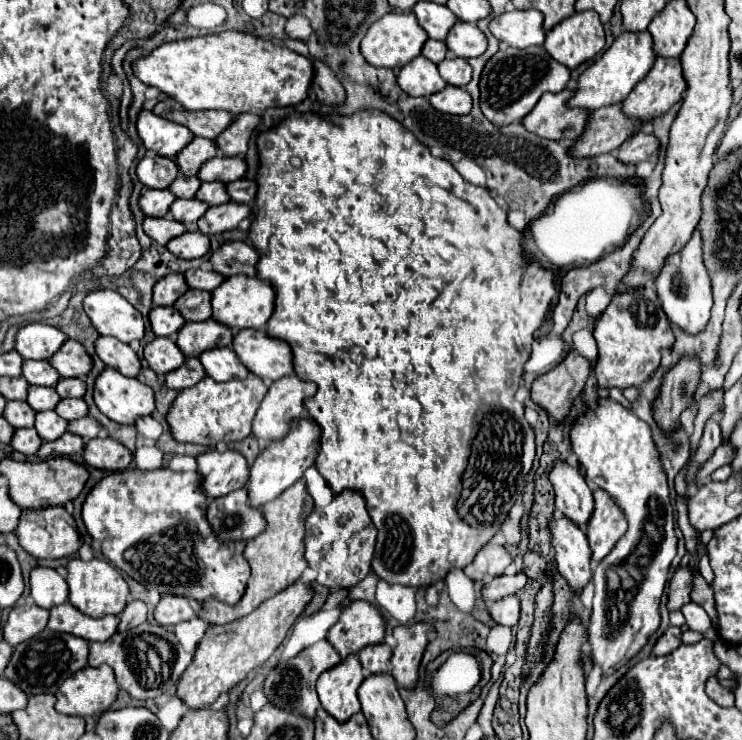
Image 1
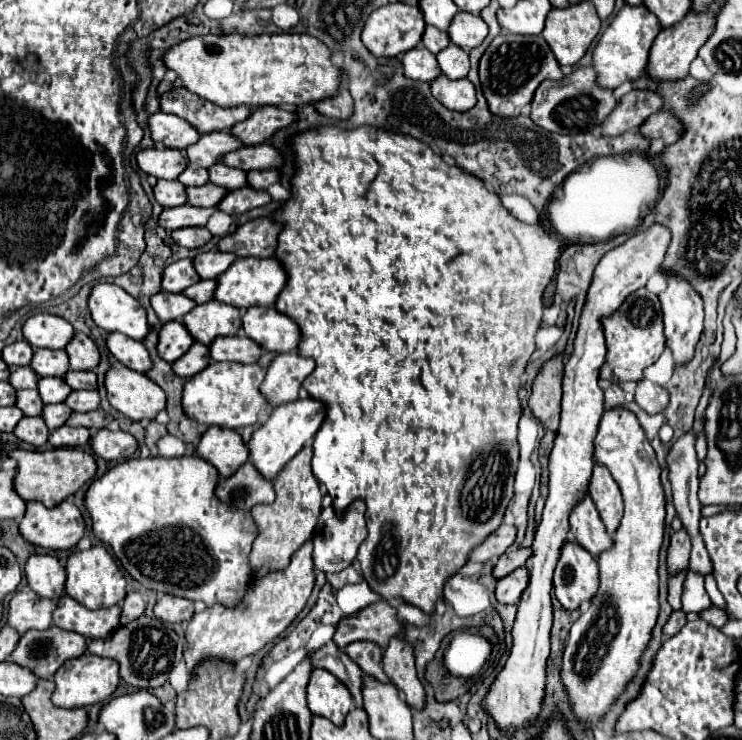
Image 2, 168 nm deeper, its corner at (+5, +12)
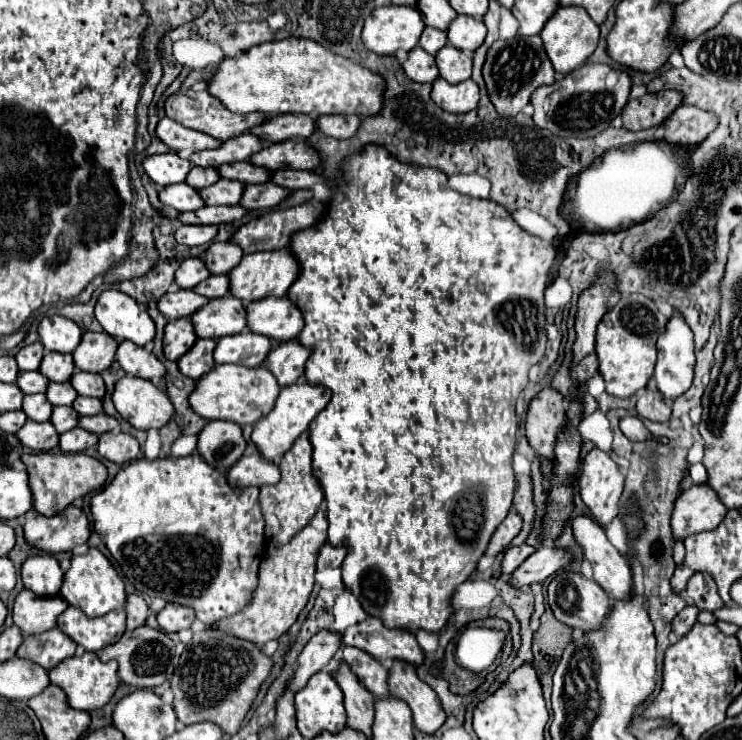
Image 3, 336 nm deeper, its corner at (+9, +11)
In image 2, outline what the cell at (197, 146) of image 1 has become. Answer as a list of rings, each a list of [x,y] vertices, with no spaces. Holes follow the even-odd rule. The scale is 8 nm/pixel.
[[[209,132],[207,136],[201,136],[195,144],[187,148],[187,158],[195,166],[209,168],[219,160],[219,156],[237,150],[241,146],[239,140],[235,140],[229,132]]]

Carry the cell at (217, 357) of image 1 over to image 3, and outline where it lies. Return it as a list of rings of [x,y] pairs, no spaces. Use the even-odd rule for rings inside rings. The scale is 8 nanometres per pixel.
[[[243,331],[239,335],[231,337],[221,337],[215,347],[215,361],[217,363],[237,363],[243,367],[261,367],[271,351],[271,339],[269,337],[259,337],[259,333],[249,333]]]

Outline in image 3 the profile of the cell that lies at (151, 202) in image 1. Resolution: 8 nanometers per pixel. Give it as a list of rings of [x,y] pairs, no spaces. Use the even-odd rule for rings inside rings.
[[[177,183],[177,185],[169,185],[165,187],[161,193],[159,193],[159,199],[169,205],[169,207],[175,207],[179,213],[185,213],[185,211],[195,211],[195,209],[201,209],[205,203],[203,199],[199,197],[199,191],[189,187],[187,183]]]

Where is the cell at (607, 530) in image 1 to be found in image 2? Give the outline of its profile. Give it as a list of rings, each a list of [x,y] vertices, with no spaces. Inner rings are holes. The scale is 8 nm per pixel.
[[[605,466],[593,468],[593,476],[589,480],[589,496],[599,510],[607,534],[613,534],[623,516],[623,494],[619,492],[619,486]]]

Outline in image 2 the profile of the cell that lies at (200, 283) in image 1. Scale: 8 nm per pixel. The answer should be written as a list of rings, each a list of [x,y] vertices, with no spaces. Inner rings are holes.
[[[211,250],[211,252],[197,254],[193,258],[193,268],[201,278],[217,278],[219,274],[223,274],[231,266],[231,262],[235,258],[237,258],[235,254],[225,254],[225,252]]]

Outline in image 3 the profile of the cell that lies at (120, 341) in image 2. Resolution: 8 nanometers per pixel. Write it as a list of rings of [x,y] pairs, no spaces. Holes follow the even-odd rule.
[[[121,341],[117,349],[117,361],[123,367],[127,375],[141,377],[141,379],[153,379],[165,375],[165,365],[143,347],[137,347],[131,341]]]

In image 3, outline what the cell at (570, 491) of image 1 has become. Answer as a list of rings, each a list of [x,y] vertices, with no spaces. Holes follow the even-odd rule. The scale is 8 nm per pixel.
[[[577,517],[573,519],[573,533],[577,543],[583,549],[585,559],[591,563],[593,571],[595,571],[595,581],[601,585],[601,589],[605,589],[615,601],[617,599],[629,599],[633,595],[633,575],[631,575],[631,567],[627,563],[627,559],[609,543],[605,531],[601,529],[601,525],[589,517]]]

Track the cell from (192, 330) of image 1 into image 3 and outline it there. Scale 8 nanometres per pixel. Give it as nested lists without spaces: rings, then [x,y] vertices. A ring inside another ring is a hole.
[[[227,293],[221,299],[211,299],[193,317],[197,337],[219,339],[225,335],[237,335],[245,329],[245,305],[241,299]]]

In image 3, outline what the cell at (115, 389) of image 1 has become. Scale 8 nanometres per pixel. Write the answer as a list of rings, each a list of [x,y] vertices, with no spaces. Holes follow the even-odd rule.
[[[123,377],[113,391],[115,409],[135,429],[161,429],[173,417],[173,405],[165,391],[139,377]]]

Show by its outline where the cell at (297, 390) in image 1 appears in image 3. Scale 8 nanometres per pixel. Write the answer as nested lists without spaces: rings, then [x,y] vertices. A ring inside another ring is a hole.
[[[289,341],[287,345],[277,345],[267,357],[267,369],[277,377],[279,385],[293,385],[303,377],[305,361],[311,349],[303,347],[299,341]]]

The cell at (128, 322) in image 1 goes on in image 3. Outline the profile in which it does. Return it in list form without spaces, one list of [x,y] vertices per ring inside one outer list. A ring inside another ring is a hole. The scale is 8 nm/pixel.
[[[107,289],[99,295],[95,305],[95,317],[103,331],[119,341],[129,339],[135,345],[145,345],[155,337],[155,323],[145,309],[139,309],[137,301],[117,289]]]

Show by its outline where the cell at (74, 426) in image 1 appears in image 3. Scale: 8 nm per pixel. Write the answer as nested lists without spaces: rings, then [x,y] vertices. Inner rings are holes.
[[[99,413],[99,415],[93,415],[93,417],[81,417],[79,419],[79,427],[95,433],[95,435],[103,435],[107,431],[121,431],[117,419],[109,417],[107,413]]]

